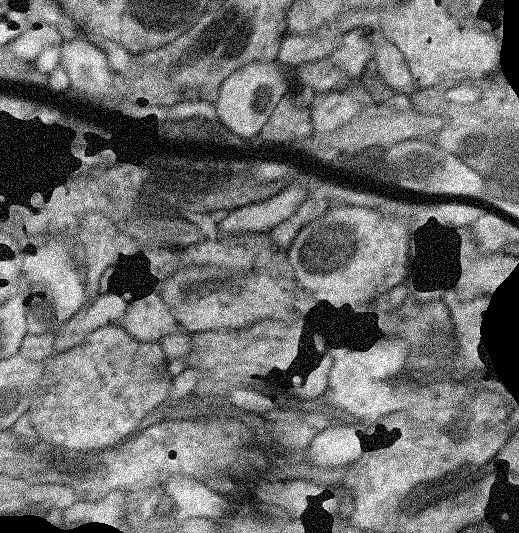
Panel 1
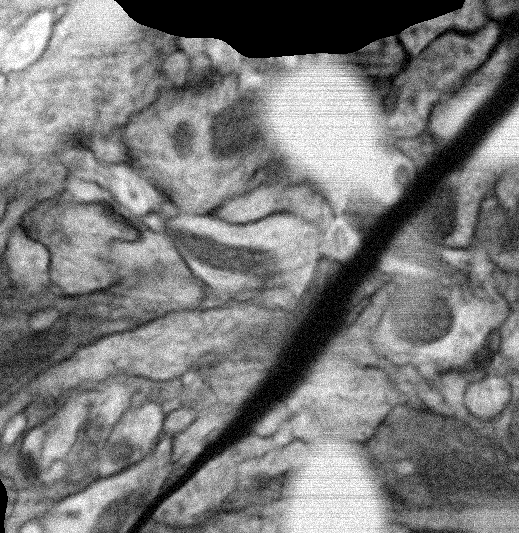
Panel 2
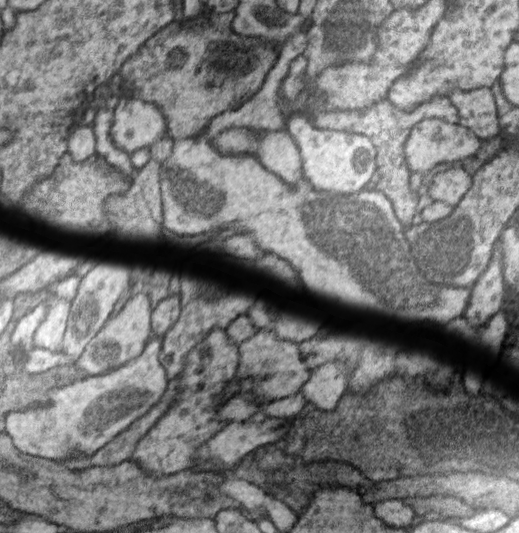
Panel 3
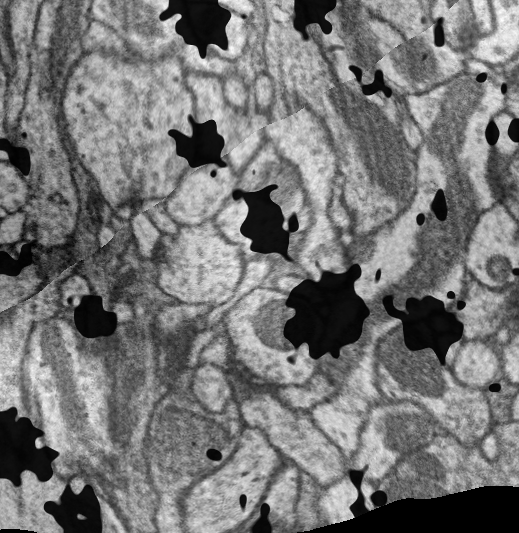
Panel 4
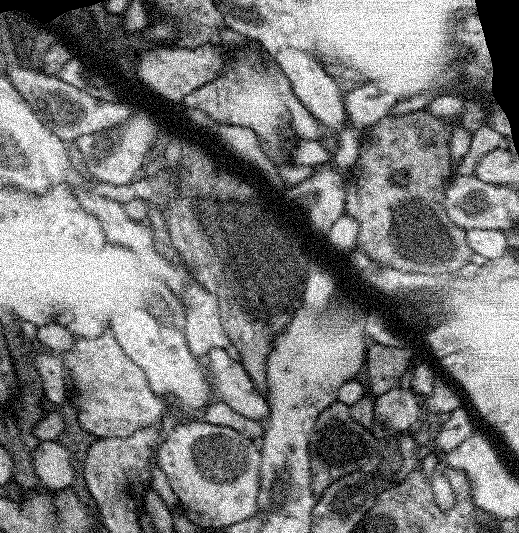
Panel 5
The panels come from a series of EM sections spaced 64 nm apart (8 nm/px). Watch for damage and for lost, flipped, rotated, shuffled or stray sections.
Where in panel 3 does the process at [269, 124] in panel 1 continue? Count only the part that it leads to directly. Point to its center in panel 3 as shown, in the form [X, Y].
[387, 128]

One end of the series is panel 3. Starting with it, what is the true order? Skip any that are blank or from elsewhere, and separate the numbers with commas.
3, 2, 4, 5, 1

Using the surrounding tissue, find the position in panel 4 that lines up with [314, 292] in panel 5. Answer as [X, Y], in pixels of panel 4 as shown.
[423, 202]

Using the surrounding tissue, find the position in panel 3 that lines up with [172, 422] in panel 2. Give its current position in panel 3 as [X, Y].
[160, 315]

